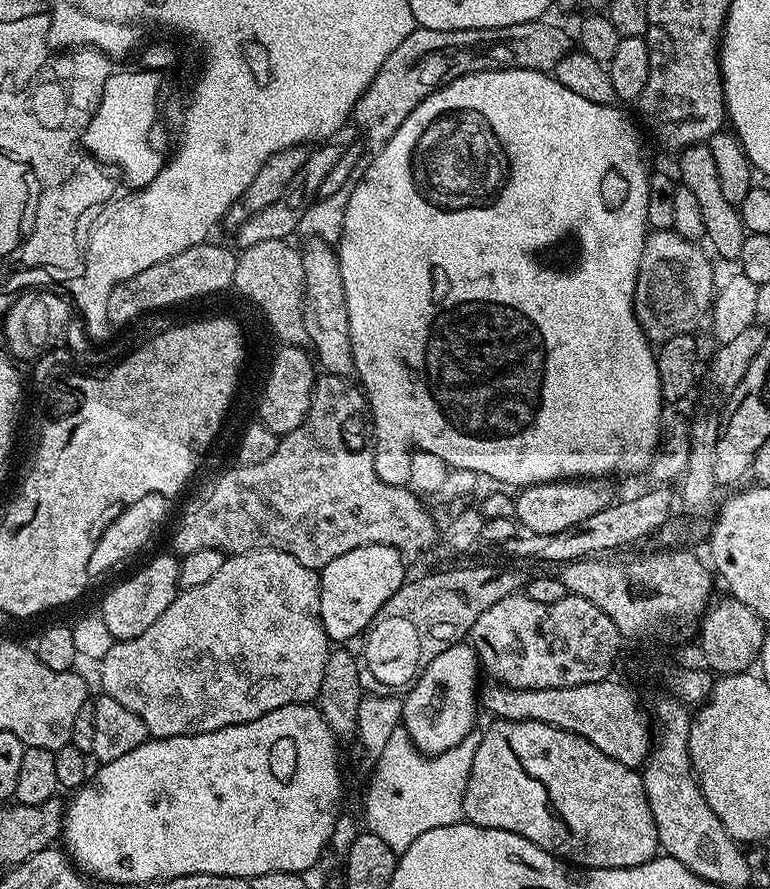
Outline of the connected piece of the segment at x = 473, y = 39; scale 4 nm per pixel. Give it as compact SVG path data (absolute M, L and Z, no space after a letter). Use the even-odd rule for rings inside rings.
M541 18L531 20L530 22L518 22L514 26L502 26L501 28L479 28L478 30L430 30L429 28L421 28L419 26L413 28L412 33L406 38L402 38L402 43L398 45L398 50L394 50L394 54L390 54L390 58L386 58L386 62L382 62L382 66L378 70L378 74L370 82L370 86L360 95L360 101L356 103L352 109L351 119L356 119L356 124L369 136L370 139L376 140L377 145L385 144L392 135L398 130L398 126L402 126L402 122L406 122L406 118L412 111L419 106L430 94L434 94L439 88L443 88L445 84L454 82L458 78L462 78L471 72L494 72L498 68L517 68L518 70L534 70L535 72L551 73L557 66L558 62L562 62L562 58L566 58L568 52L573 51L574 40L567 36L562 29L556 24L547 24L547 19Z

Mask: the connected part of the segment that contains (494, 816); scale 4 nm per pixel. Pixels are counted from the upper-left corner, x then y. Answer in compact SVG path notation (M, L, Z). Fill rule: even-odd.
M493 719L491 723L488 729L483 729L478 750L474 750L474 766L470 766L470 778L466 782L464 820L467 823L494 830L510 830L534 842L534 846L546 850L551 856L559 856L561 860L581 868L633 868L642 866L657 855L660 848L658 830L654 826L654 814L650 814L650 802L646 798L643 775L637 769L622 766L622 762L602 754L602 750L586 742L586 738L582 738L577 732L567 732L546 722Z

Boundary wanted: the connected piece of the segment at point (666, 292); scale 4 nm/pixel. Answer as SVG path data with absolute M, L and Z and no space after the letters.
M652 230L644 238L642 258L638 262L636 289L632 299L632 309L636 312L636 321L640 329L653 345L665 344L678 334L689 334L700 319L709 315L714 299L712 284L712 264L708 261L709 253L700 249L701 245L694 240L682 238L675 230Z

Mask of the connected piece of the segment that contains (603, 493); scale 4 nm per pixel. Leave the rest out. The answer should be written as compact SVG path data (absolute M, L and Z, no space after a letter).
M600 478L574 480L552 480L549 484L529 484L515 493L517 525L523 531L534 534L558 534L558 530L570 530L577 522L598 514L608 504L613 503L614 495Z

